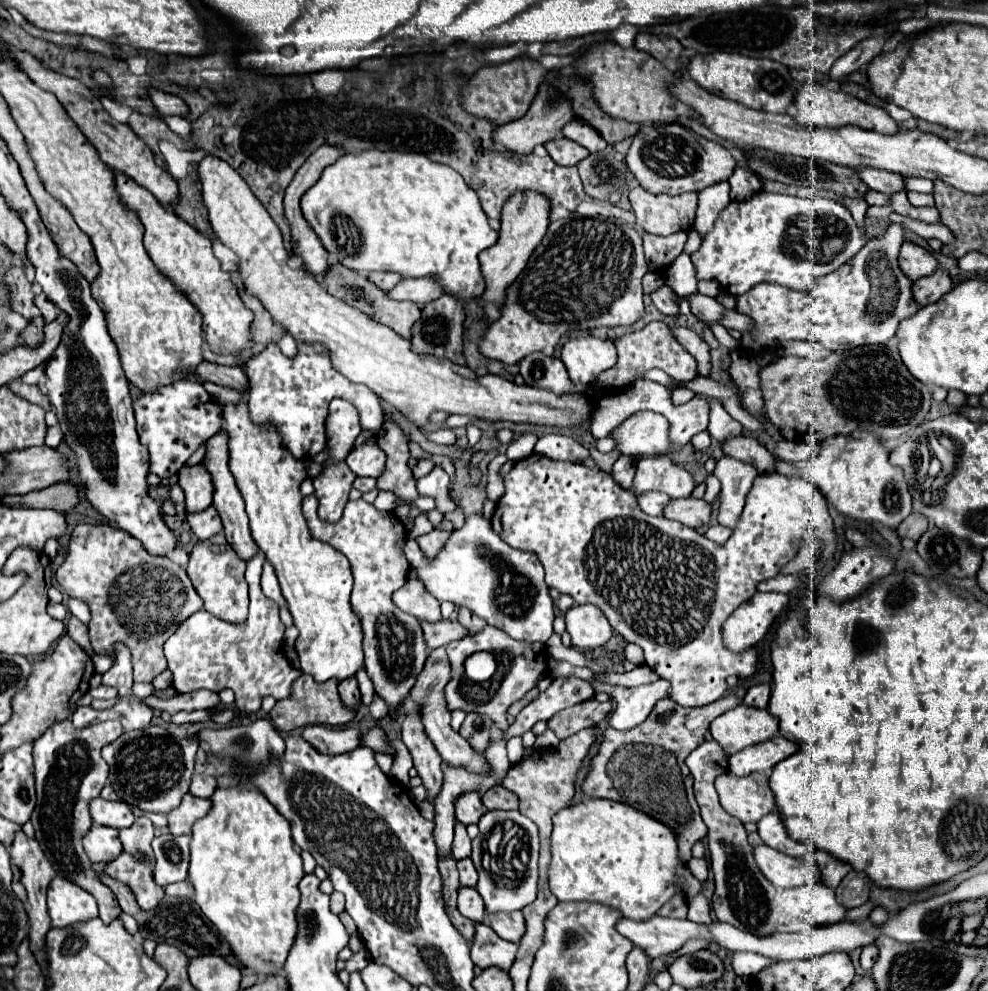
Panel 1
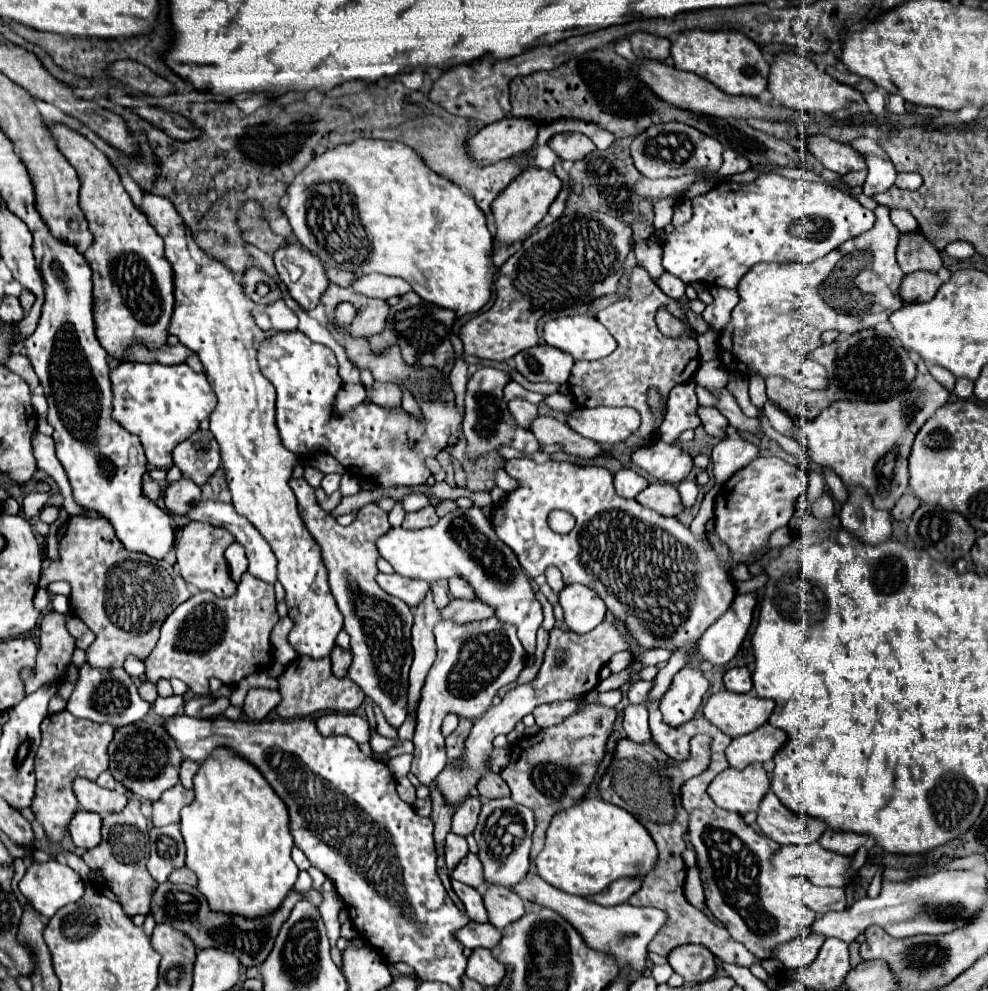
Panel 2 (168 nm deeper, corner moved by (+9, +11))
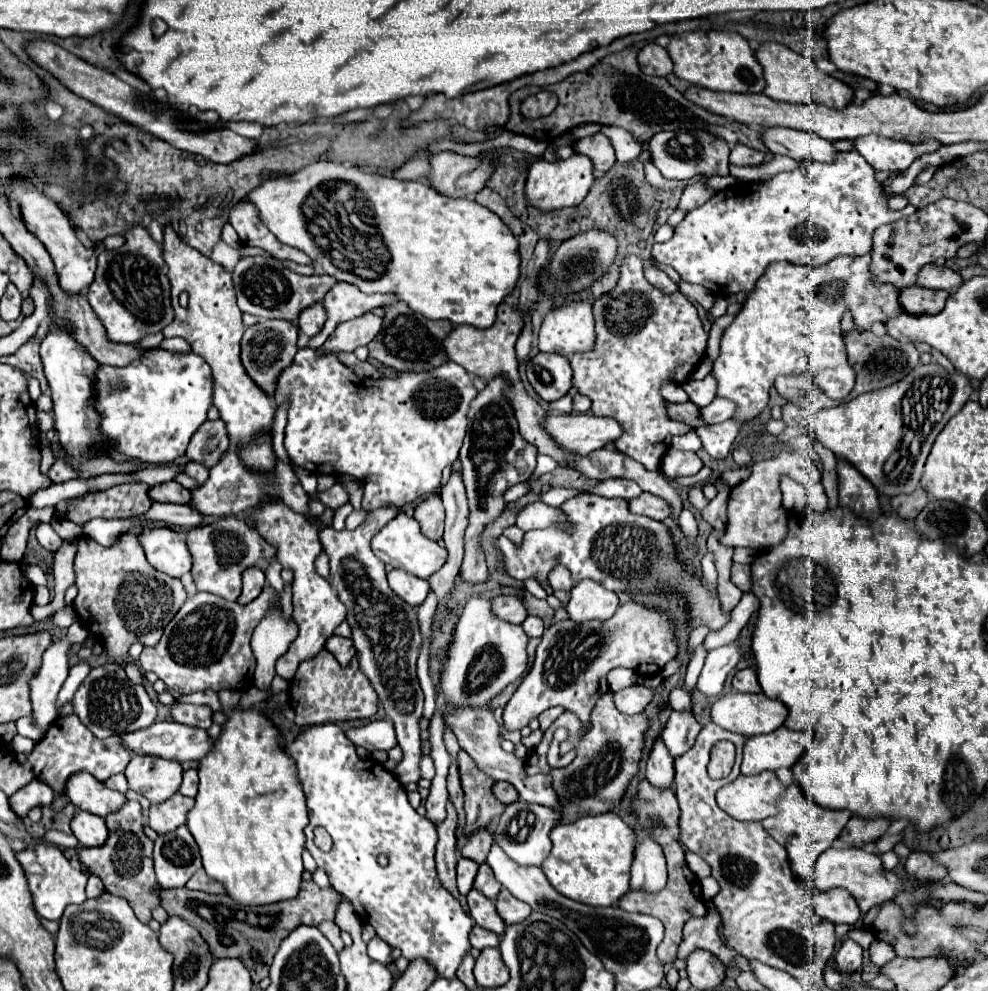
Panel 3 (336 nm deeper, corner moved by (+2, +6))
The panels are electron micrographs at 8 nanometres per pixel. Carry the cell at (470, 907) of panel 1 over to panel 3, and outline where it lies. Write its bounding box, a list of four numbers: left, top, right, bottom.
[466,888,506,934]

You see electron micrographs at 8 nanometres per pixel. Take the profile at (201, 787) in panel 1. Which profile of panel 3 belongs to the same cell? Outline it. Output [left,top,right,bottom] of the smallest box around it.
[180,768,198,796]

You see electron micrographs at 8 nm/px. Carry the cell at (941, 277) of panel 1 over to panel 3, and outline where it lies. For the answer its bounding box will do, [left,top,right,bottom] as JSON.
[900,286,950,314]

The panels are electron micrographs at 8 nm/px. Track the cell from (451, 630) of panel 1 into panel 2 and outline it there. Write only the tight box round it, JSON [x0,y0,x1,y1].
[441,597,493,623]

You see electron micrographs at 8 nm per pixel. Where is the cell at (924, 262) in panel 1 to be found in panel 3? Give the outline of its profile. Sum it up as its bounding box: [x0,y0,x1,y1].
[918,264,962,290]

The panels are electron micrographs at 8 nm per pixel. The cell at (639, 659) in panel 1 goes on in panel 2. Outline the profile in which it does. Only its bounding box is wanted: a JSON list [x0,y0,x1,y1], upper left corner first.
[607,651,633,673]

